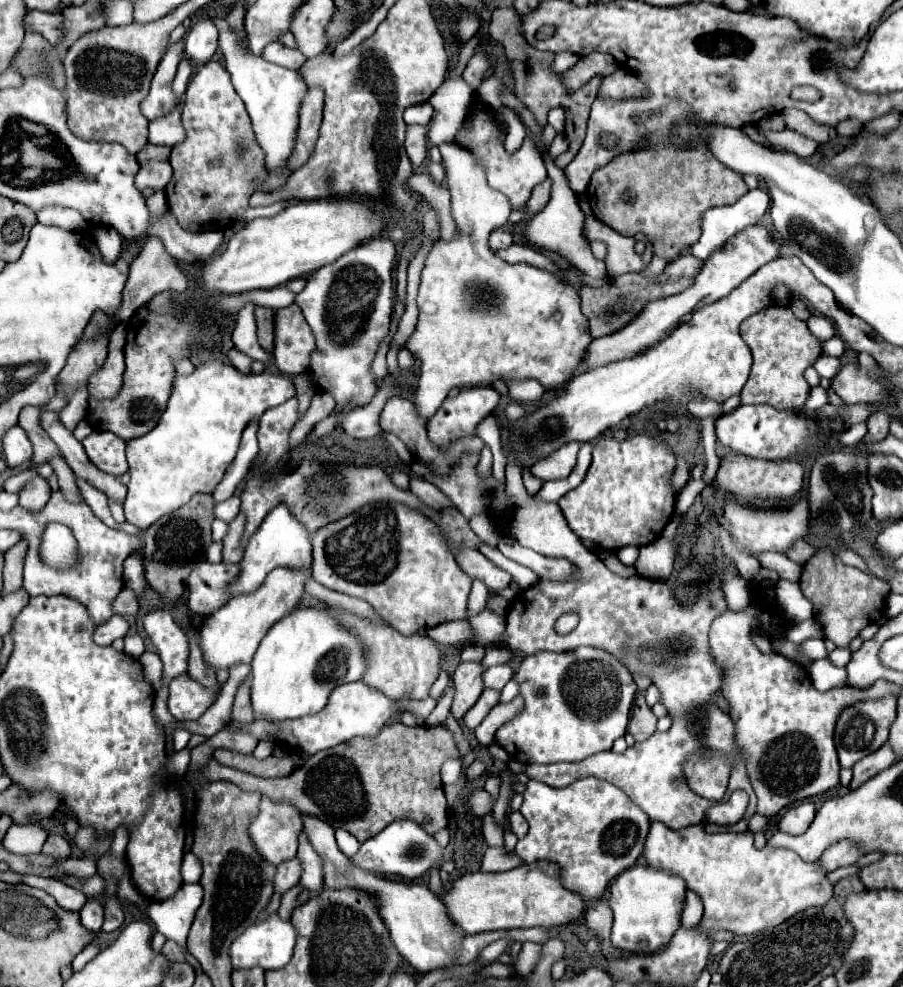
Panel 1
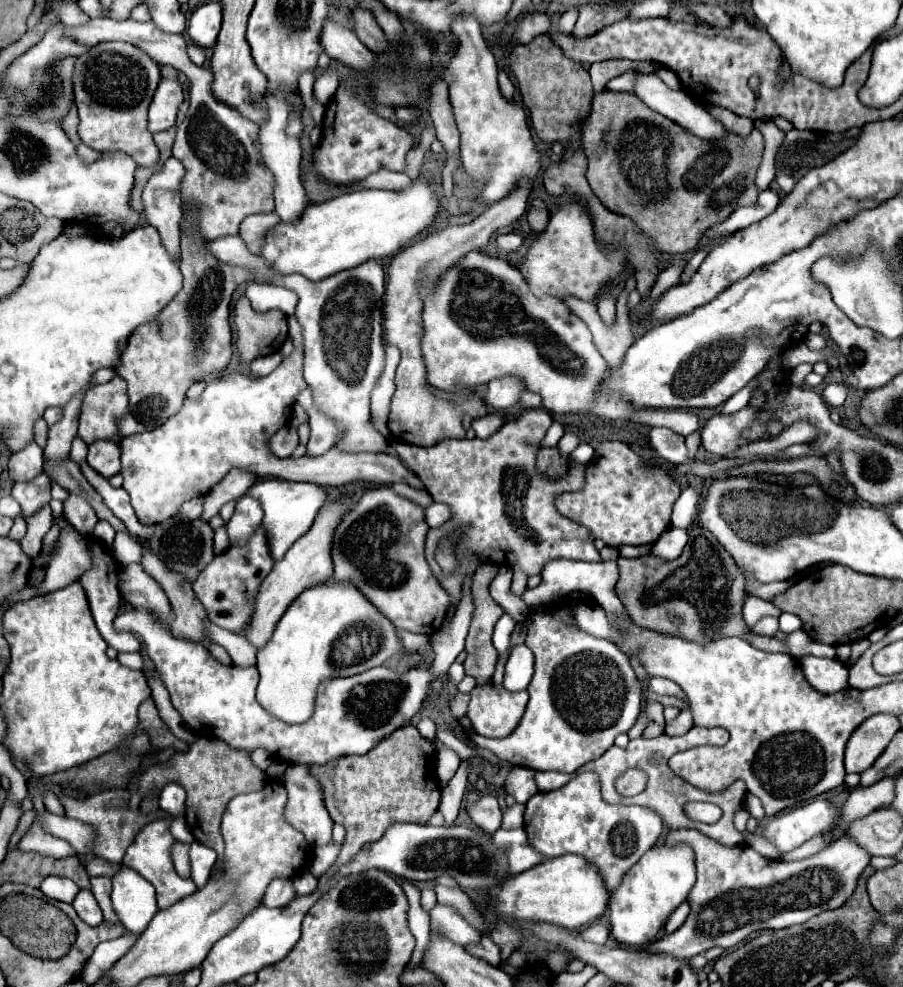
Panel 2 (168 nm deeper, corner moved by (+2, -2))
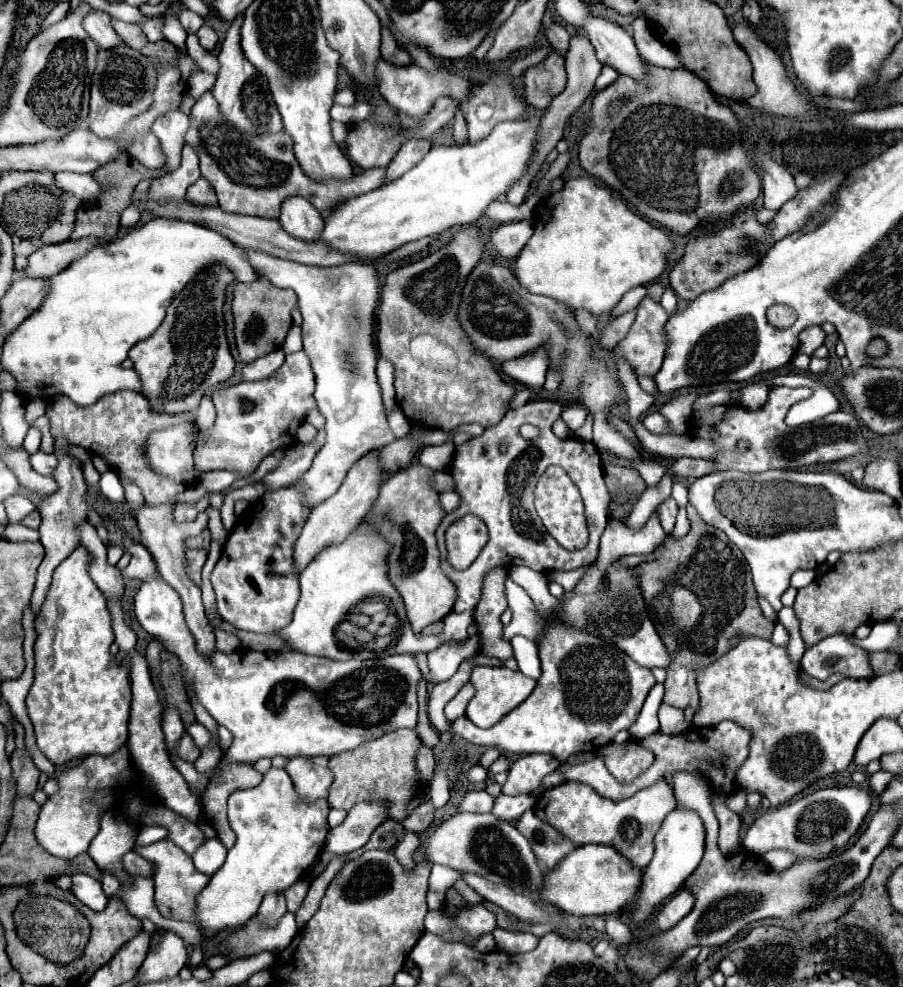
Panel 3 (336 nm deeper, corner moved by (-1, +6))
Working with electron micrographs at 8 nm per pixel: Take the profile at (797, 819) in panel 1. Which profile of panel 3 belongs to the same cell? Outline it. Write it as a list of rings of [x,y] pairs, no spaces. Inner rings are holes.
[[[861,786],[825,788],[795,802],[771,808],[761,814],[743,838],[743,848],[751,854],[763,856],[773,848],[791,850],[797,858],[827,858],[829,854],[843,850],[857,834],[861,822],[871,808],[871,794]]]

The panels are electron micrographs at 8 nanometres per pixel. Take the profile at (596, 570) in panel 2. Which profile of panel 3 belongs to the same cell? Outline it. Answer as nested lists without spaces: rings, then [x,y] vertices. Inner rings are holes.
[[[667,472],[657,486],[649,486],[643,496],[639,498],[639,502],[635,504],[633,512],[629,514],[629,518],[625,520],[627,528],[643,528],[645,522],[649,520],[649,516],[655,512],[655,508],[659,506],[659,502],[663,502],[665,498],[671,496],[671,486],[673,486],[675,476],[671,472]]]

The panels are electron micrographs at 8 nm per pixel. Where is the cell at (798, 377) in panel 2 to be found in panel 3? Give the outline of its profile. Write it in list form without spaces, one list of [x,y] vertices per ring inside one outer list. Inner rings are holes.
[[[811,326],[799,334],[799,352],[813,356],[813,352],[823,344],[825,332],[819,326]]]

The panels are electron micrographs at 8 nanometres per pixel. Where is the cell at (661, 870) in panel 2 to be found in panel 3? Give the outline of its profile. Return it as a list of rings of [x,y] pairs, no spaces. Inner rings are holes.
[[[673,810],[665,818],[665,822],[653,842],[655,842],[655,854],[653,854],[653,860],[643,870],[641,886],[635,894],[635,908],[631,910],[631,920],[635,924],[643,924],[653,914],[655,906],[659,906],[663,900],[673,896],[683,886],[683,882],[695,872],[695,868],[703,856],[703,850],[705,850],[703,822],[695,812]]]

